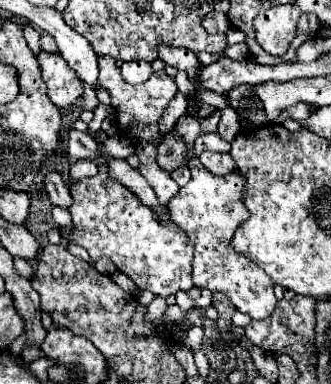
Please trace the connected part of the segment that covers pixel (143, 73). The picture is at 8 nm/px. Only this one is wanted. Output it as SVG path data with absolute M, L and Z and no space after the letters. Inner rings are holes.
M132 61L132 63L122 63L122 77L126 83L130 85L138 85L150 79L152 75L152 67L146 61Z

